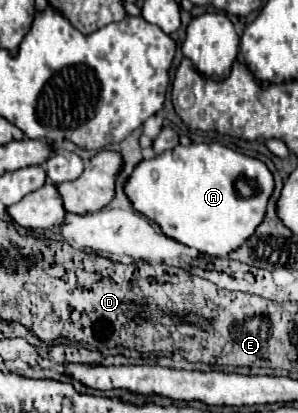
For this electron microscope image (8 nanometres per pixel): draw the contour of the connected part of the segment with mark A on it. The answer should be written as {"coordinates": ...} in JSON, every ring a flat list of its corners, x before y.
{"coordinates":[[218,142,190,144,166,150,154,160,142,160,126,182,126,194,134,208,154,220,162,232,190,248,198,248,206,256,228,256,238,250,262,224,268,200,274,192,274,176,258,158,234,152]]}

